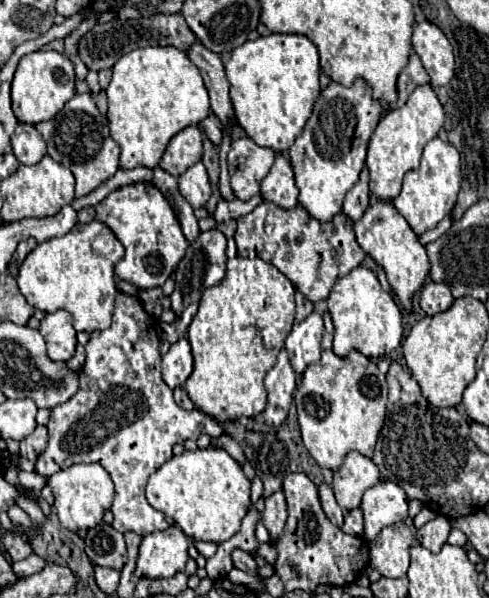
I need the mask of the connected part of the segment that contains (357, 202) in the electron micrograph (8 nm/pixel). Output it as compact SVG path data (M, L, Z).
M367 167L361 171L359 175L359 181L355 183L355 187L345 195L345 201L343 201L343 211L353 219L357 221L365 209L369 207L369 171Z

